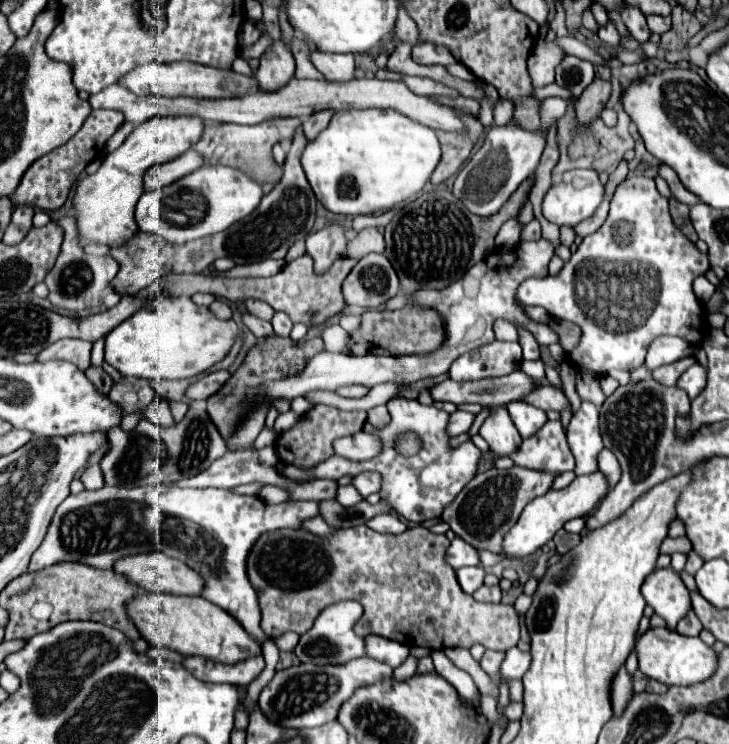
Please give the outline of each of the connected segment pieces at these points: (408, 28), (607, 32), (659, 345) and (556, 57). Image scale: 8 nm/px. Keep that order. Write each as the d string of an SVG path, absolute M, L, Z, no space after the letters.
M405 10L399 12L399 24L397 24L397 38L409 42L409 44L421 44L421 34L417 24L407 16Z
M607 22L605 26L601 26L599 32L597 32L597 36L599 36L605 44L609 44L609 46L617 46L617 44L621 42L621 36L619 36L617 28L615 28L611 22Z
M659 336L649 344L645 366L649 370L655 370L659 366L671 364L671 362L675 362L679 358L685 358L685 356L691 356L691 354L693 354L691 344L683 344L683 340L679 340L679 338Z
M543 38L535 42L527 60L527 68L531 72L531 78L535 80L535 88L555 82L555 68L565 56L565 50L557 42L545 42Z

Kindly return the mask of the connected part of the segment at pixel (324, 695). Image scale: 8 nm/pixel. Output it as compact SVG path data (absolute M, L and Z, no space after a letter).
M373 658L351 660L345 666L315 666L299 664L287 670L275 672L275 678L265 686L259 696L259 708L265 718L283 728L315 728L337 720L339 708L347 702L357 688L377 684L391 678L393 668L387 662Z

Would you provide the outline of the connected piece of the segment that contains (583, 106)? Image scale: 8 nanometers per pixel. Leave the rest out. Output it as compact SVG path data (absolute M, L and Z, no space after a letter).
M595 78L587 86L587 92L583 92L583 96L579 96L579 100L575 102L579 122L589 124L595 116L599 116L609 96L611 96L611 82L603 78Z

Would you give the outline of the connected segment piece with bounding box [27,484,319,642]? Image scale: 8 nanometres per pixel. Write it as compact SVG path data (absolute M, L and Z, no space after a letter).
M149 484L149 486L103 486L99 490L83 490L77 496L67 496L55 510L55 516L49 524L45 540L33 552L27 572L39 572L47 566L59 562L81 562L93 568L113 568L117 560L159 550L171 558L185 562L189 568L199 572L203 580L207 580L207 588L203 590L203 598L221 606L233 618L241 622L247 632L251 632L261 642L265 634L259 626L261 610L255 588L247 576L247 556L259 540L261 534L277 530L277 528L301 528L305 520L319 516L319 502L295 502L287 500L281 504L263 504L257 496L239 496L231 490L221 488L179 488L167 484Z

